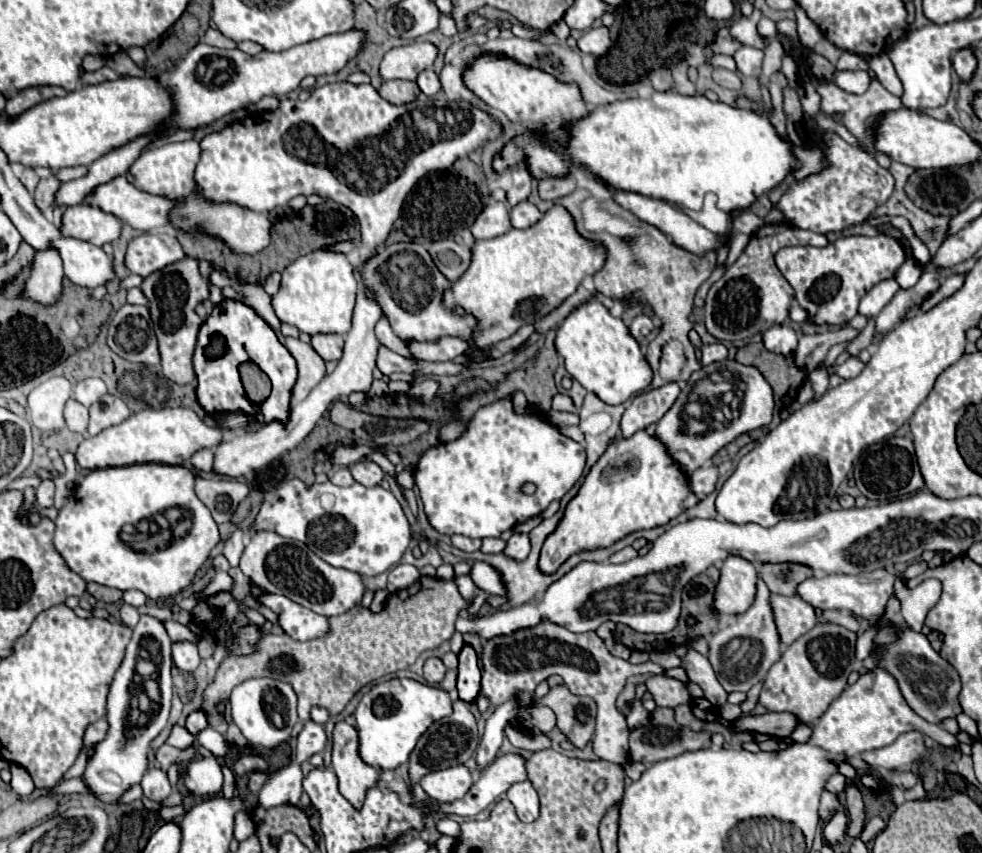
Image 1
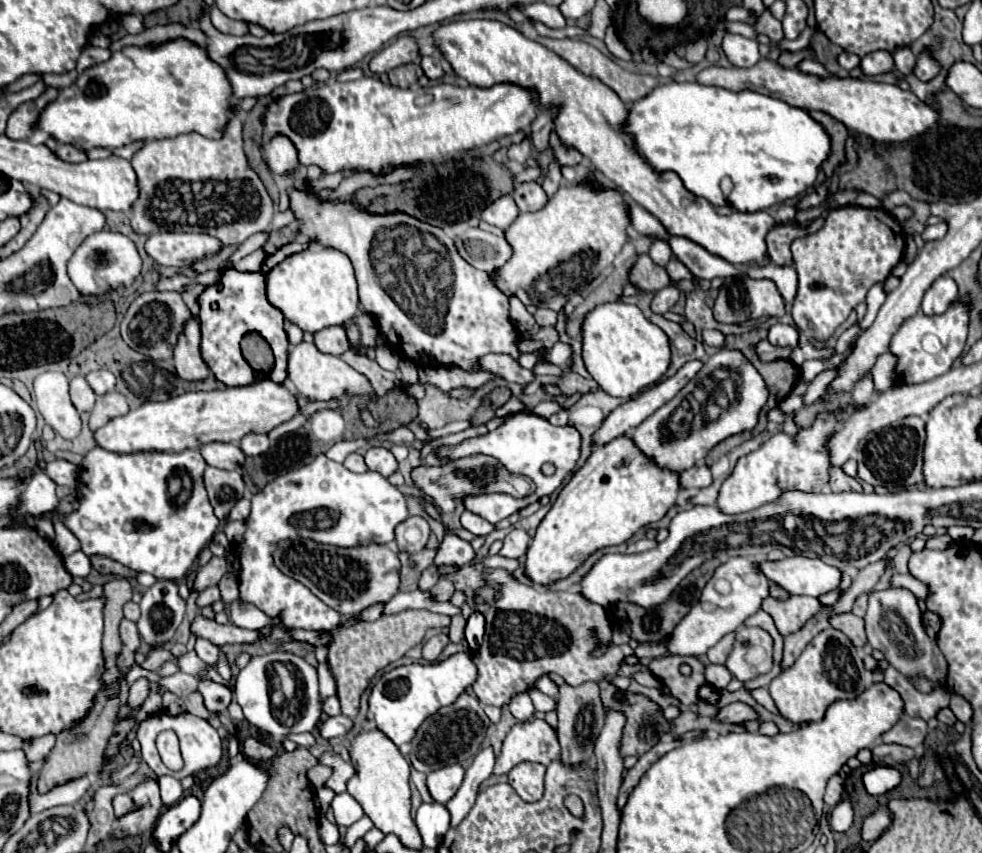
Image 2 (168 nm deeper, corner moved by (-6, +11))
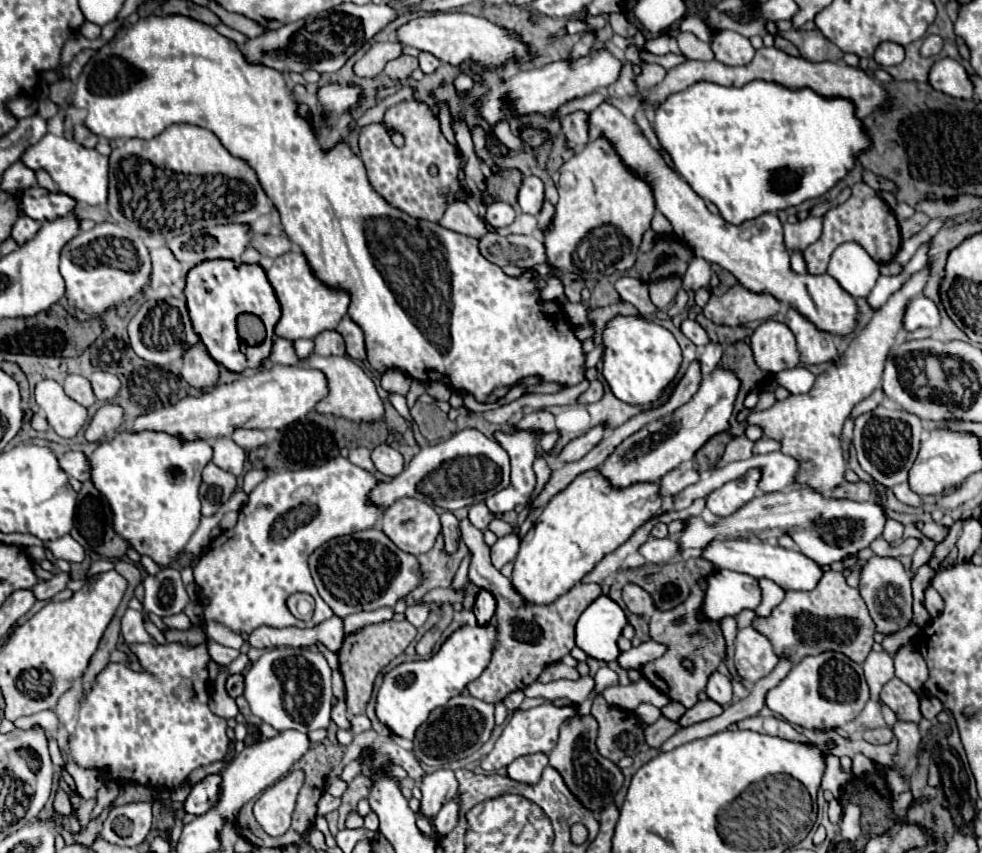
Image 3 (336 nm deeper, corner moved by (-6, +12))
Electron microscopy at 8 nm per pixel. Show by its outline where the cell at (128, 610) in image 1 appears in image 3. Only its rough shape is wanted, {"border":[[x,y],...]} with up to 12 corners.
{"border":[[127,609],[121,633],[127,643],[151,643],[143,613]]}

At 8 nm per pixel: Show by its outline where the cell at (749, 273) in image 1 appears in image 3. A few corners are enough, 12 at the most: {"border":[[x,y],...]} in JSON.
{"border":[[741,283],[703,307],[717,325],[765,321],[781,303]]}

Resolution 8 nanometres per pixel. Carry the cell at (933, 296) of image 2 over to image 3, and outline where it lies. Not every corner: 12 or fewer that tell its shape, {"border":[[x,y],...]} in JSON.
{"border":[[925,295],[907,305],[905,331],[939,327],[939,307]]}

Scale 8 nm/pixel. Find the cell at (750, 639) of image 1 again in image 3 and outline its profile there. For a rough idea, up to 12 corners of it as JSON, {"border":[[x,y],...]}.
{"border":[[755,627],[737,633],[735,667],[745,683],[779,657]]}

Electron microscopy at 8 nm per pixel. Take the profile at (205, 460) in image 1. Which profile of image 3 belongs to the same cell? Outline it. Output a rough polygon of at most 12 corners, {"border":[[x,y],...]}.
{"border":[[231,437],[211,441],[213,463],[233,475],[245,467],[245,449]]}

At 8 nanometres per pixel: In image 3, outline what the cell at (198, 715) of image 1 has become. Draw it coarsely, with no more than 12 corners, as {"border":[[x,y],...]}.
{"border":[[229,675],[225,687],[229,697],[243,693],[243,675]]}

